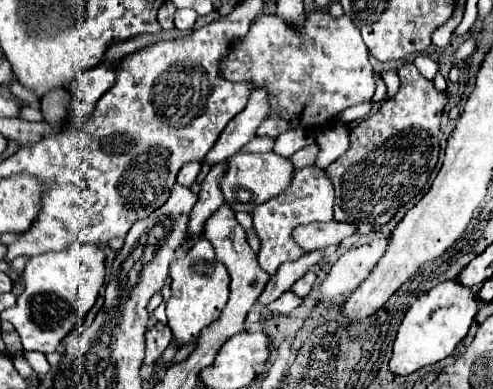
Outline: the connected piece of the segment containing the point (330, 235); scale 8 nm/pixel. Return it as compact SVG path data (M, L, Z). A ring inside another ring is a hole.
M332 220L332 222L314 222L308 226L298 226L294 238L296 242L300 242L300 246L304 246L306 252L312 252L312 250L324 250L328 246L336 246L354 232L356 232L354 224Z

